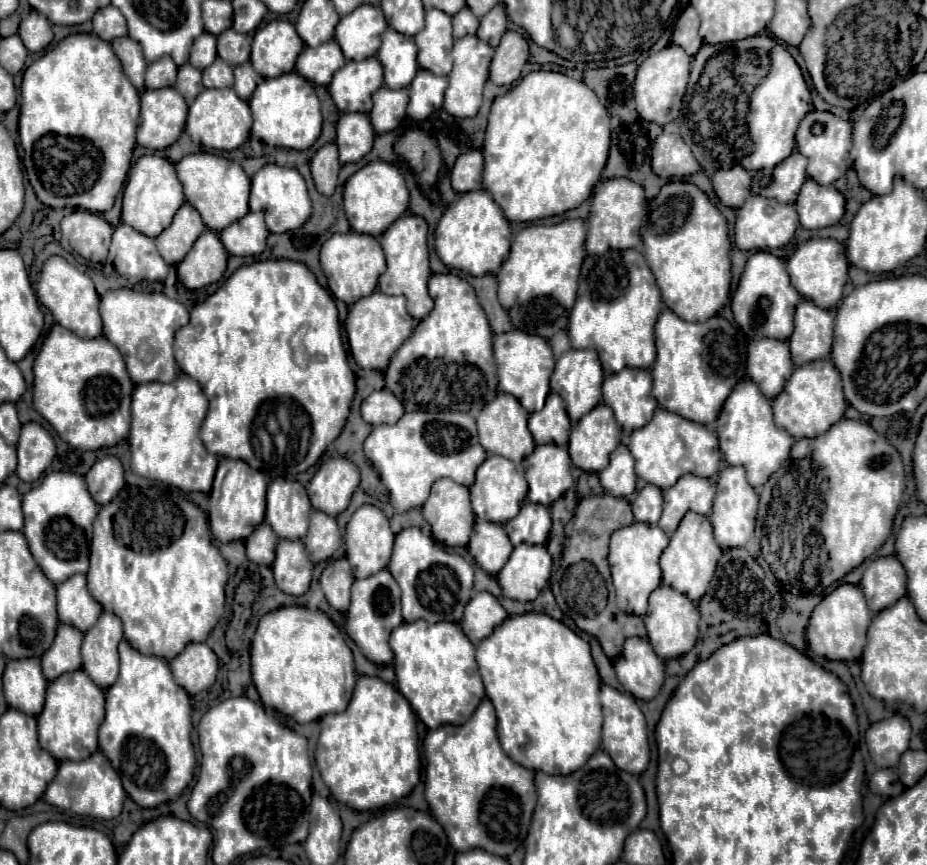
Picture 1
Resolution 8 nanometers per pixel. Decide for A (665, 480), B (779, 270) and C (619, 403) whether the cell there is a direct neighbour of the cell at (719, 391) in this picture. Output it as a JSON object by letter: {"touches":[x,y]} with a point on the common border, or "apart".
{"A":{"touches":[683,417]},"B":{"touches":[735,325]},"C":{"touches":[652,388]}}

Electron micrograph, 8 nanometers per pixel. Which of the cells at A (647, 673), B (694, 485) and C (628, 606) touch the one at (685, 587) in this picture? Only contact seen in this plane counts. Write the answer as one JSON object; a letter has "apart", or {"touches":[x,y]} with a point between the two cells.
{"A":"apart","B":{"touches":[685,514]},"C":{"touches":[658,559]}}

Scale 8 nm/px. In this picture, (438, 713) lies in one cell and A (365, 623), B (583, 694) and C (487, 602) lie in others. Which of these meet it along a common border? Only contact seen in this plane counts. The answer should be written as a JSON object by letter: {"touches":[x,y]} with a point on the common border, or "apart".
{"A":{"touches":[388,641]},"B":{"touches":[479,671]},"C":{"touches":[466,635]}}

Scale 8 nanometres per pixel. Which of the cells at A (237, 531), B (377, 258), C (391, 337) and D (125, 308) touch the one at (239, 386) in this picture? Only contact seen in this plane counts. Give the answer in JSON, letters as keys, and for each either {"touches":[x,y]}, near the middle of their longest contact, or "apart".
{"A":{"touches":[245,461]},"B":{"touches":[330,292]},"C":{"touches":[344,338]},"D":{"touches":[173,340]}}

